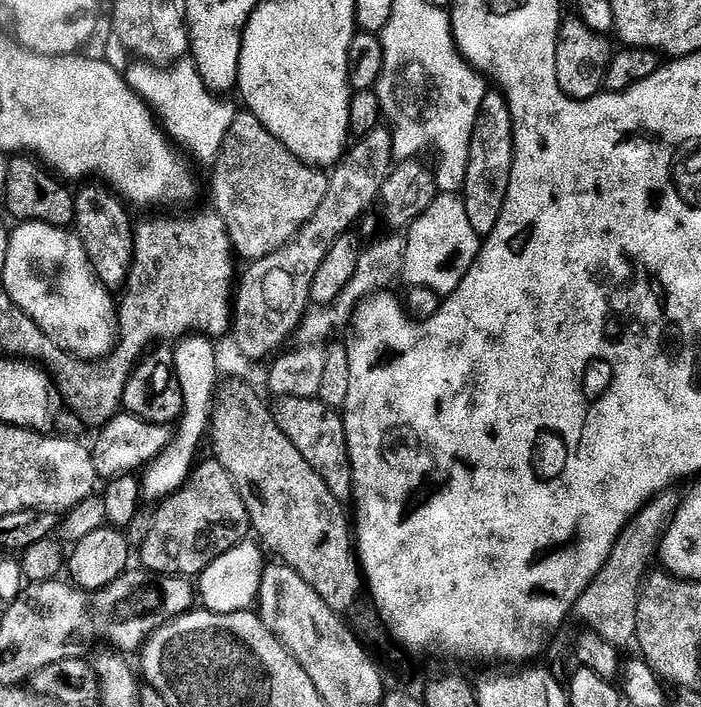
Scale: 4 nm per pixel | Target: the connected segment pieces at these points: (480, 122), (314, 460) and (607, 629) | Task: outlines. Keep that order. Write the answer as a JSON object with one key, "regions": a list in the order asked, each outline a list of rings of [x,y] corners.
{"regions":[[[[490,90],[482,98],[480,113],[474,126],[472,135],[472,145],[470,146],[470,158],[468,159],[468,169],[462,189],[462,199],[466,206],[466,218],[470,218],[470,226],[482,238],[487,238],[494,230],[494,226],[500,217],[500,211],[504,205],[504,199],[508,193],[508,183],[512,173],[512,115],[506,103],[506,97],[499,90]]],[[[281,397],[273,405],[273,416],[276,425],[282,430],[290,442],[297,446],[299,452],[320,477],[330,486],[330,490],[340,499],[346,502],[351,499],[352,489],[348,482],[348,470],[344,468],[344,456],[340,454],[342,448],[338,448],[340,438],[345,434],[344,419],[328,408],[321,399],[313,398],[287,398]]],[[[668,488],[663,492],[653,496],[647,504],[641,508],[635,516],[625,525],[620,536],[616,539],[615,546],[612,548],[608,556],[607,562],[600,569],[599,574],[592,581],[589,581],[587,587],[580,593],[579,598],[574,605],[574,612],[579,618],[584,620],[586,626],[598,635],[608,644],[622,650],[622,648],[635,643],[637,632],[637,602],[639,593],[644,582],[646,571],[644,572],[644,564],[648,563],[655,550],[661,545],[663,534],[671,525],[676,512],[683,504],[683,495],[676,493],[674,489]]]]}

